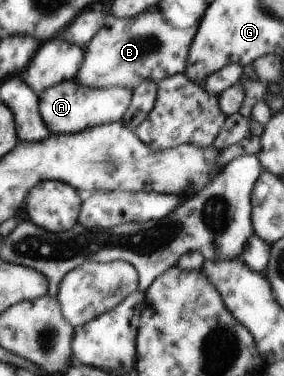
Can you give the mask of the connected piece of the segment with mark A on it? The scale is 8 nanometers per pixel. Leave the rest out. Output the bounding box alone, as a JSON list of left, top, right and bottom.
[38,79,133,133]

